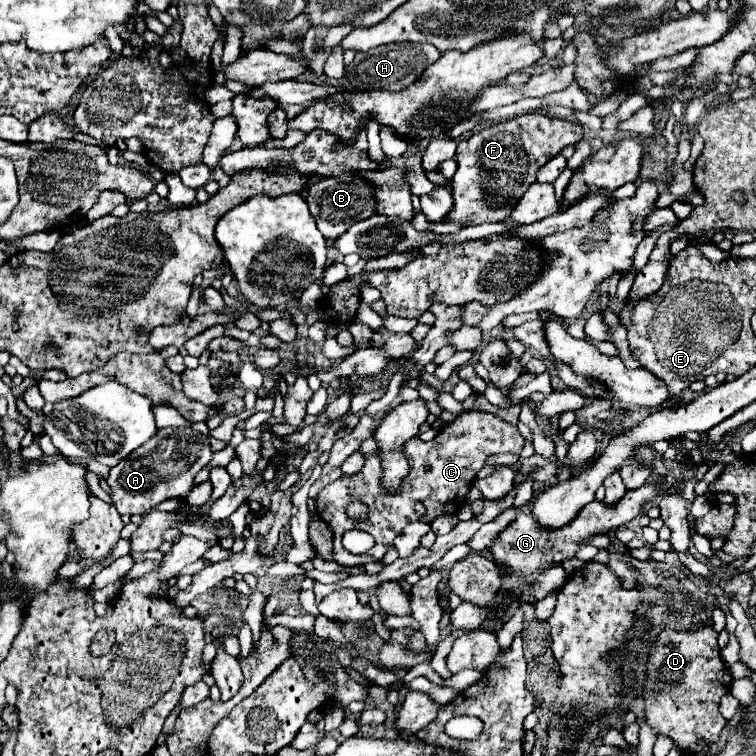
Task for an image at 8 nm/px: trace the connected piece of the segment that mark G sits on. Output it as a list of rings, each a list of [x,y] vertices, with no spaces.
[[[647,482],[641,488],[627,490],[625,496],[617,504],[607,506],[603,500],[593,500],[585,508],[581,508],[581,512],[565,528],[557,528],[557,530],[543,528],[531,514],[517,516],[517,520],[513,520],[513,524],[509,524],[509,528],[501,532],[501,536],[495,540],[491,554],[495,562],[499,562],[503,568],[511,572],[521,572],[521,574],[543,572],[551,564],[559,564],[567,558],[573,558],[583,542],[589,542],[595,536],[609,534],[617,530],[619,526],[629,524],[635,516],[641,514],[643,506],[657,496],[659,496],[659,490],[655,490],[655,484]]]

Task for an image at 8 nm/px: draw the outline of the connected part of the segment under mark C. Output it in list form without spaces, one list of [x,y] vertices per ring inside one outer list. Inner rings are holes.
[[[463,412],[457,416],[455,422],[445,424],[439,434],[423,442],[417,436],[409,440],[403,446],[405,458],[409,462],[409,474],[403,478],[401,488],[397,492],[389,492],[381,488],[383,480],[383,468],[381,468],[381,456],[371,454],[365,460],[365,466],[351,476],[341,476],[339,480],[327,484],[319,496],[317,496],[317,514],[321,520],[331,524],[331,530],[335,534],[335,558],[341,566],[363,566],[367,562],[381,562],[385,552],[393,546],[395,538],[399,532],[415,522],[415,520],[425,520],[431,524],[439,516],[447,514],[457,514],[461,504],[467,500],[467,494],[471,490],[473,480],[477,478],[477,472],[485,466],[487,458],[493,454],[515,454],[519,456],[525,446],[525,440],[517,426],[511,426],[503,422],[495,414],[487,412]],[[353,502],[361,502],[367,506],[369,516],[365,520],[353,520],[347,516],[347,506]],[[415,502],[425,502],[427,506],[427,516],[419,518],[413,510]],[[347,530],[365,530],[375,538],[375,546],[365,552],[365,554],[351,554],[341,546],[341,538]]]

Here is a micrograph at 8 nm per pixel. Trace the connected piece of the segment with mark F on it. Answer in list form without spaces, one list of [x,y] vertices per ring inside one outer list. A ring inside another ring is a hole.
[[[535,112],[517,116],[501,124],[491,124],[481,132],[475,132],[469,138],[461,140],[455,154],[459,168],[451,178],[455,208],[449,214],[449,220],[483,224],[509,218],[513,204],[517,204],[517,200],[525,194],[525,188],[535,182],[535,172],[539,172],[539,168],[545,166],[553,156],[557,156],[565,146],[577,144],[581,138],[581,124],[549,118]]]

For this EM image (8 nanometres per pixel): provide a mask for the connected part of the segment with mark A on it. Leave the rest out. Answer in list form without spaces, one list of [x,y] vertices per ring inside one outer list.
[[[191,426],[189,428],[163,428],[157,432],[153,440],[133,450],[125,460],[121,460],[117,466],[111,468],[107,476],[107,484],[111,488],[111,502],[121,516],[133,516],[133,514],[145,514],[169,498],[183,498],[193,490],[197,472],[203,470],[211,462],[211,458],[213,458],[213,448],[209,444],[207,434],[201,434],[193,430]]]

